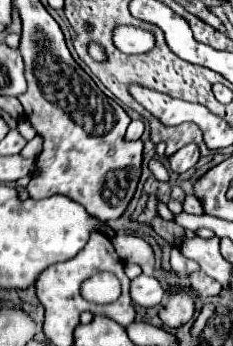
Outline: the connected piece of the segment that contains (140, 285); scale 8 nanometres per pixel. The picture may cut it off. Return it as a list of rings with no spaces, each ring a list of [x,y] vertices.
[[[137,276],[131,280],[131,300],[133,304],[139,304],[143,308],[157,306],[165,296],[163,286],[153,276]]]

